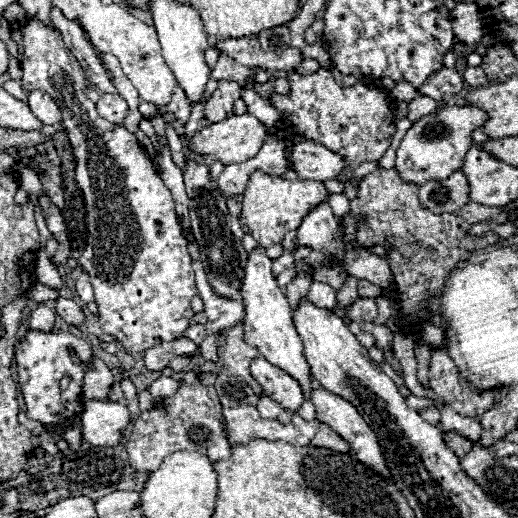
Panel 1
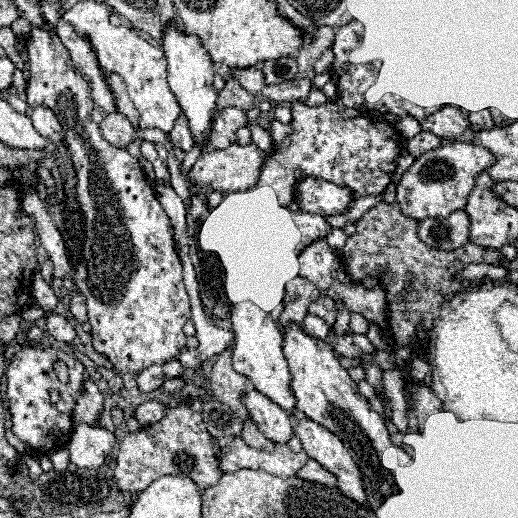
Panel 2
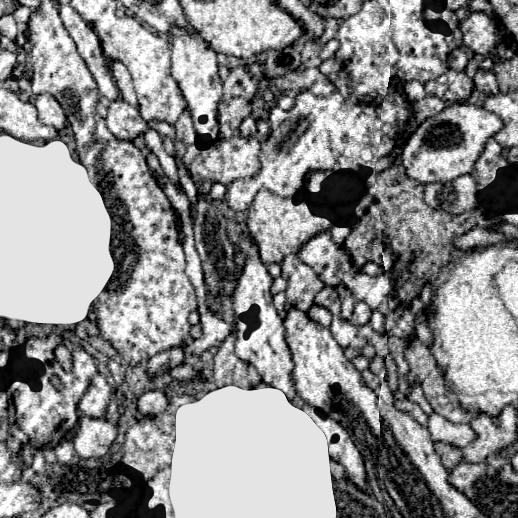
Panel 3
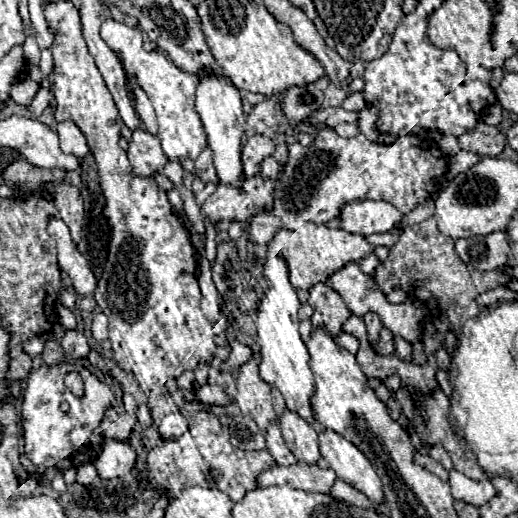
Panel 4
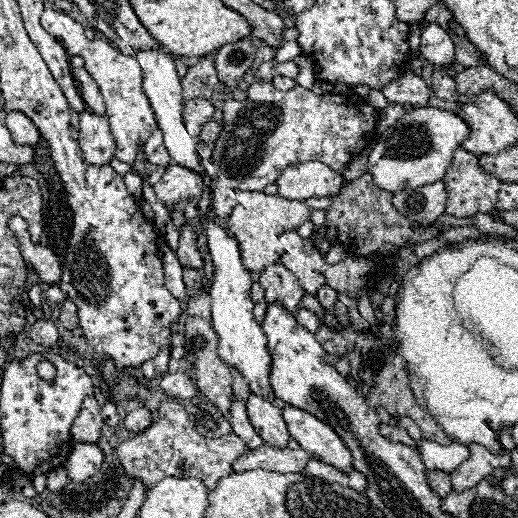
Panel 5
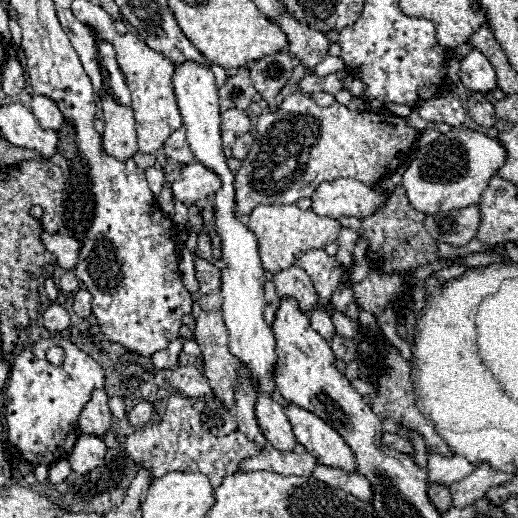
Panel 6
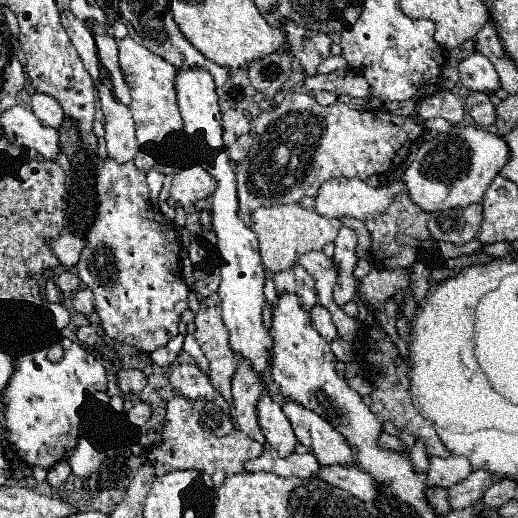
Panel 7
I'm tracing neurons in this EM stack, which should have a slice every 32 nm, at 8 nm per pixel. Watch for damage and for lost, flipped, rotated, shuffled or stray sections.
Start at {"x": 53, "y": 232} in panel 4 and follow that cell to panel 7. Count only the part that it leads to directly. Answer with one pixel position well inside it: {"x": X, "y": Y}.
{"x": 68, "y": 247}

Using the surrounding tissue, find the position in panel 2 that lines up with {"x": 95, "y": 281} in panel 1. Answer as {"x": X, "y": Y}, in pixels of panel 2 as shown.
{"x": 89, "y": 302}

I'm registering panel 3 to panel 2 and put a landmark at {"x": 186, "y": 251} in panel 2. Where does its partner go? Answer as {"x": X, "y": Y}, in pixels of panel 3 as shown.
{"x": 190, "y": 241}

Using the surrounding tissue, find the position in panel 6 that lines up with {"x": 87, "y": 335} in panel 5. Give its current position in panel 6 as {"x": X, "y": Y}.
{"x": 99, "y": 325}

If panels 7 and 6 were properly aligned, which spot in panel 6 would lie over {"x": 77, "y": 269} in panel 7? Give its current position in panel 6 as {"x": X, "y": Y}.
{"x": 77, "y": 269}

